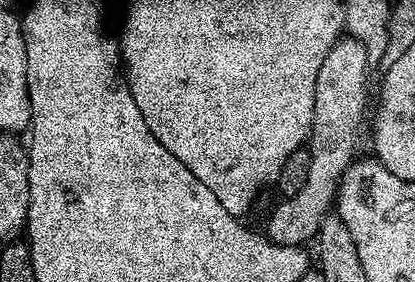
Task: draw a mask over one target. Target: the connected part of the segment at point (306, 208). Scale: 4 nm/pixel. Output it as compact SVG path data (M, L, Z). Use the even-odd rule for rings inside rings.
M350 36L338 38L331 52L323 56L319 76L315 76L315 108L307 143L307 176L299 192L282 197L282 202L269 214L264 233L275 244L304 247L316 239L323 220L330 217L337 185L358 153L357 137L361 134L361 121L365 118L365 80L369 69L371 63L363 44Z

